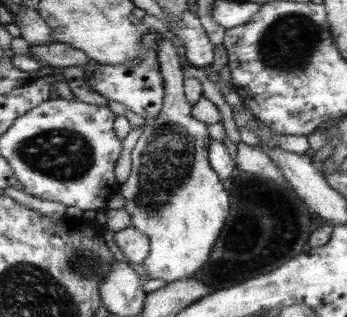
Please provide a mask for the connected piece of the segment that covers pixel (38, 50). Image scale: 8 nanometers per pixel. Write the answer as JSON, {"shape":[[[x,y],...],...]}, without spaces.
{"shape":[[[57,42],[40,46],[29,45],[29,49],[31,49],[31,55],[35,60],[43,61],[50,67],[64,68],[71,67],[71,65],[84,67],[91,60],[84,51]]]}

